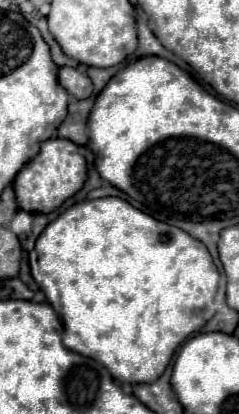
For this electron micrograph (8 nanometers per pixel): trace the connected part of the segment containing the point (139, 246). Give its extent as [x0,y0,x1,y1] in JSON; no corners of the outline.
[29,198,220,384]

